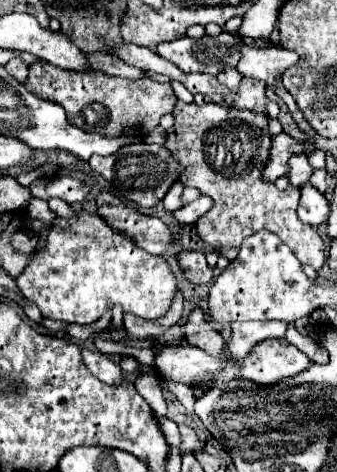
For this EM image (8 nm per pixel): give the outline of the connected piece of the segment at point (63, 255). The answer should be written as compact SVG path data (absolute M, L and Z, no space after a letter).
M86 211L78 213L74 219L58 217L58 223L50 229L50 239L46 247L36 253L26 271L16 279L16 285L28 301L38 305L40 313L46 319L78 323L78 325L88 325L98 321L108 309L108 305L116 303L124 311L130 311L142 319L160 319L170 309L174 293L178 289L176 277L170 271L164 257L146 253L118 231L112 231L112 227L108 227L108 223L104 223L98 215L88 215Z

